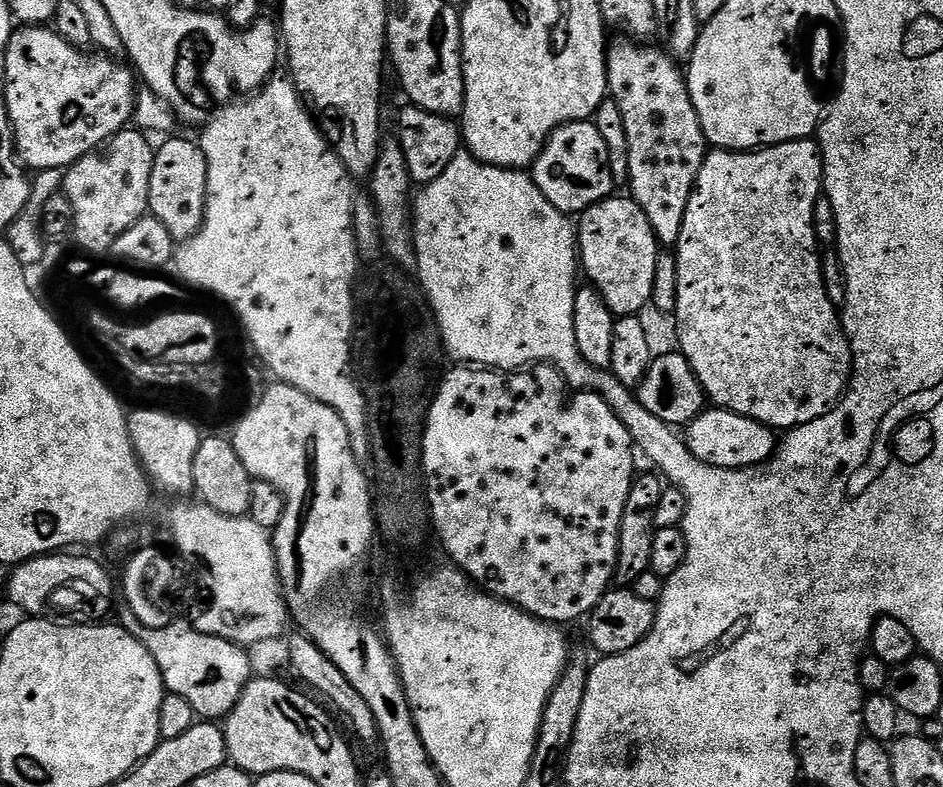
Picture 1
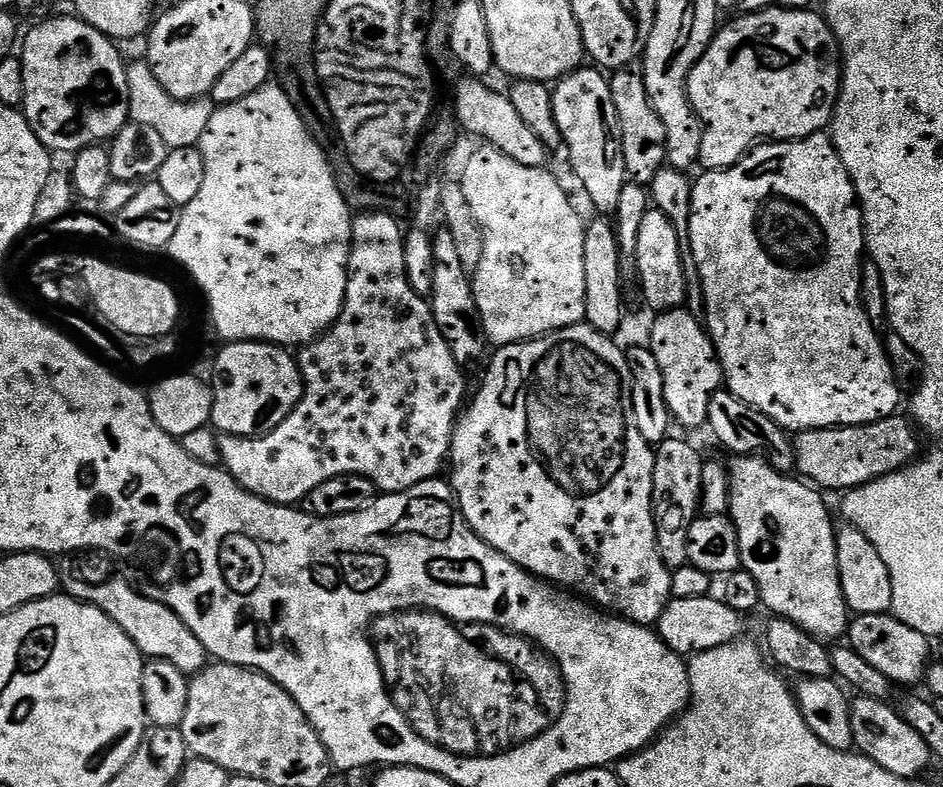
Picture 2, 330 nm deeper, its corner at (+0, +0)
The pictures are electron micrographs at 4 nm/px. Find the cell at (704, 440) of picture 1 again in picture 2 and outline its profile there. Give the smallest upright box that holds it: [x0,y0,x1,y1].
[792,414,922,494]

